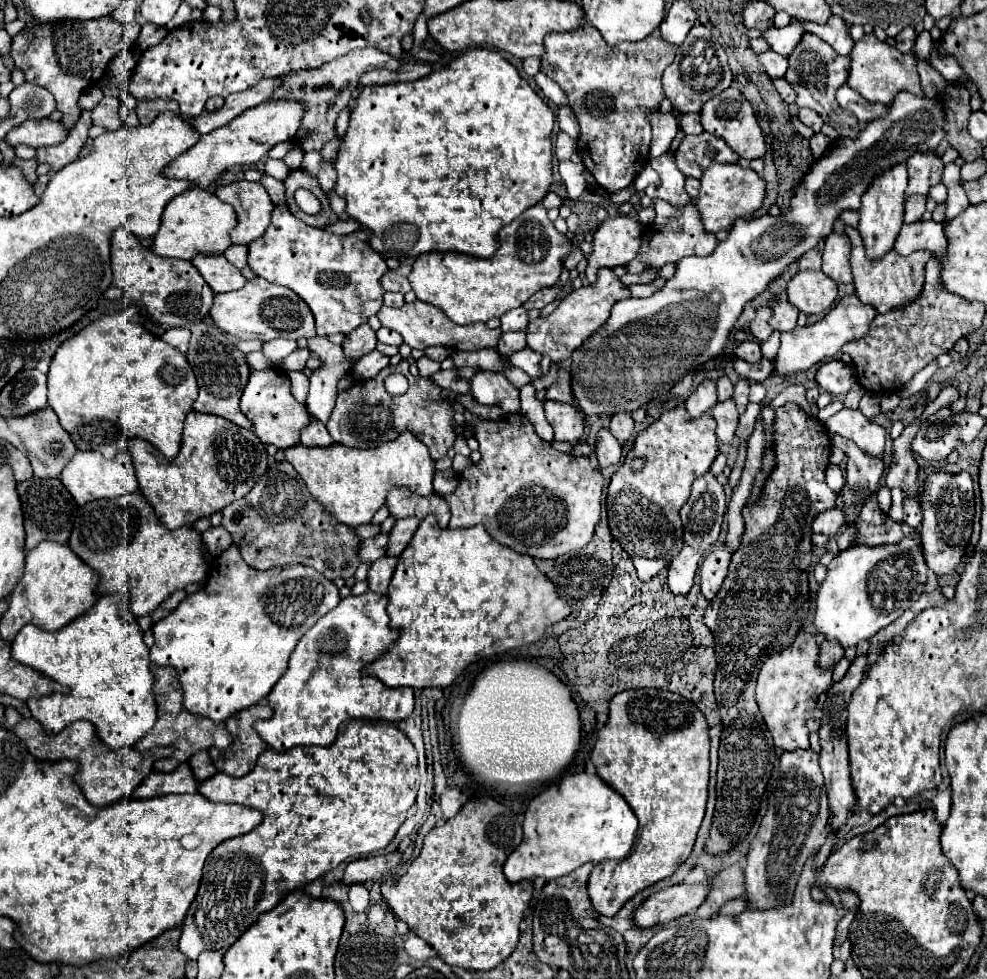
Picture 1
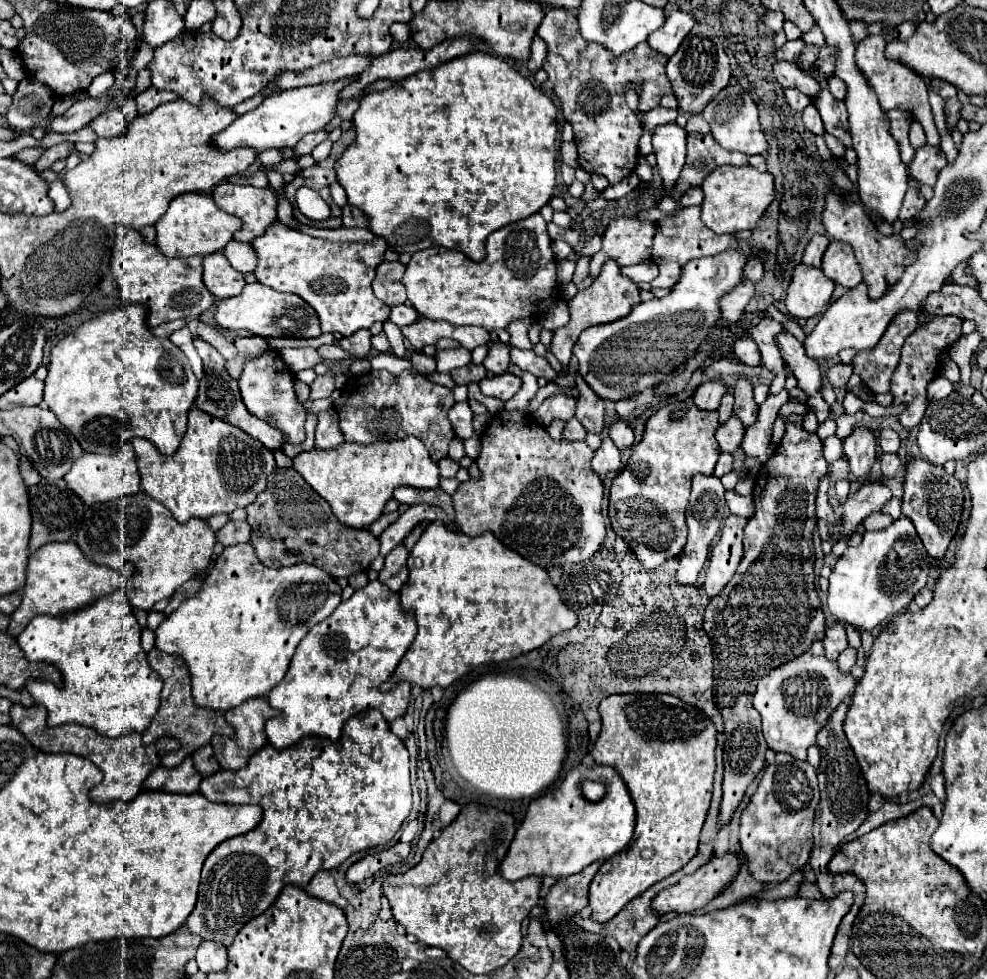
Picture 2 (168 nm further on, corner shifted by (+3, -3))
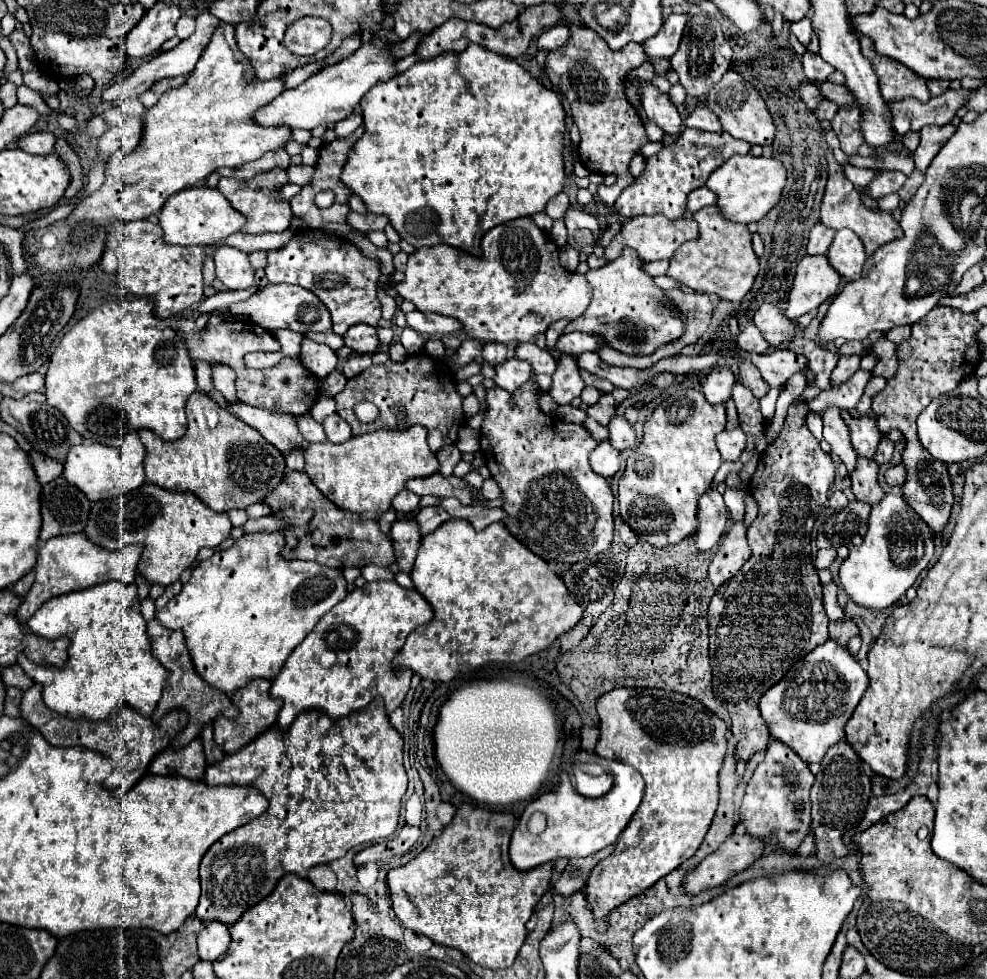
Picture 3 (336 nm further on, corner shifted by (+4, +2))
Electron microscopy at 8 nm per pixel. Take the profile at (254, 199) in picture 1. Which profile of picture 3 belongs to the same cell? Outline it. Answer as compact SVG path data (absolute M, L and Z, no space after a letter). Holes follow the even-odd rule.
M271 168L265 174L257 174L249 180L235 180L235 178L221 178L217 188L219 192L231 202L235 210L247 216L247 224L241 232L245 234L265 234L265 232L283 232L289 228L293 220L293 210L289 202L281 200L279 190L289 182L285 168Z

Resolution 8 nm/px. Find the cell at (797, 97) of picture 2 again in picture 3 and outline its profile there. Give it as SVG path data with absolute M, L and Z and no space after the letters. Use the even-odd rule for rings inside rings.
M805 82L805 84L801 84L801 100L809 106L809 108L815 108L815 106L819 106L819 102L823 100L823 96L821 96L821 92L819 92L819 88L817 86L813 86L811 82Z

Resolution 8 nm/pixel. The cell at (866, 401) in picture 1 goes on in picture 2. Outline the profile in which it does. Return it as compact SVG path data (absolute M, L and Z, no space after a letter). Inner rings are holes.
M858 427L848 439L844 439L844 453L848 457L850 471L864 477L878 459L878 441L870 429Z

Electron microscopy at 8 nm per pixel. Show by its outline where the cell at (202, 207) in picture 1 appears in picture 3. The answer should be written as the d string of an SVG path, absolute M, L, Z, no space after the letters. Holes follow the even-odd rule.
M193 186L173 194L159 212L159 226L163 228L165 242L181 246L217 244L227 236L239 232L245 222L247 218L239 214L217 188L207 188L207 186Z

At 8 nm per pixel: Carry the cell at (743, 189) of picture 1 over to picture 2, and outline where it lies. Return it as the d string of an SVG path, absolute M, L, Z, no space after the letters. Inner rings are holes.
M750 165L744 167L716 167L704 183L702 201L702 223L714 233L736 233L744 229L754 229L756 221L762 217L766 207L774 201L774 179L770 173L762 173Z

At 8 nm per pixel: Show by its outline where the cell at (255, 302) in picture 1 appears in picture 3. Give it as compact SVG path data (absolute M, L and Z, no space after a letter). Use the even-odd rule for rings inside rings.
M269 284L261 288L253 298L231 304L231 310L235 314L249 314L251 322L267 330L291 328L297 332L323 332L331 328L331 316L327 306L315 294L311 294L311 290L305 290L301 286L291 286L291 284Z

